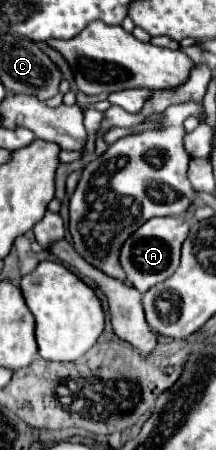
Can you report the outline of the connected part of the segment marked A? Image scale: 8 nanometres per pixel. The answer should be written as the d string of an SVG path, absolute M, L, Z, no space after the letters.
M156 217L136 229L120 249L120 265L126 273L126 281L132 283L140 293L146 293L156 283L168 279L180 261L180 247L188 235L188 223L182 217Z

